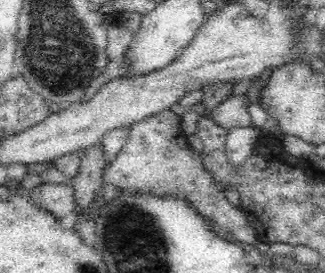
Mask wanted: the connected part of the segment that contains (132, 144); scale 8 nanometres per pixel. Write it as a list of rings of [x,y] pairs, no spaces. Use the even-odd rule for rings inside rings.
[[[165,109],[129,127],[125,146],[115,156],[111,166],[104,168],[102,179],[123,191],[144,191],[155,197],[181,197],[201,216],[217,222],[219,228],[237,241],[252,247],[259,242],[253,223],[246,213],[227,199],[221,186],[205,168],[202,154],[189,147],[181,129],[181,116]]]

